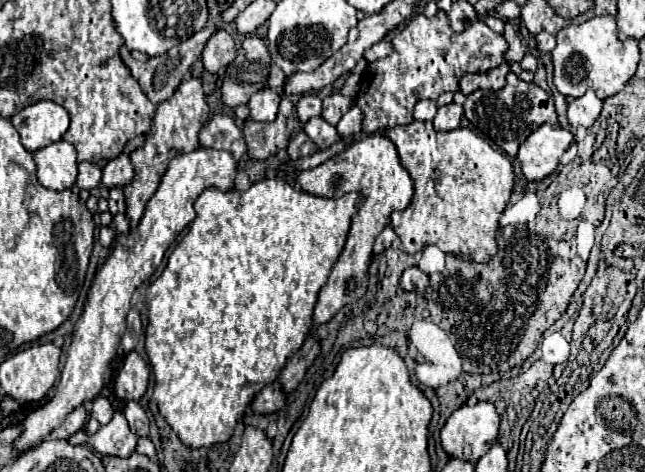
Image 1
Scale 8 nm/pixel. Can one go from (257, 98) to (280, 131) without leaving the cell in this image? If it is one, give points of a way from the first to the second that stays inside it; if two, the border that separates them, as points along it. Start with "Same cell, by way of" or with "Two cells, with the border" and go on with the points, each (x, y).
Two cells, with the border (249, 118), (259, 122), (274, 121), (279, 111), (279, 104), (281, 103), (282, 95)

